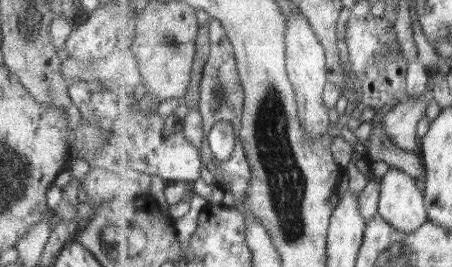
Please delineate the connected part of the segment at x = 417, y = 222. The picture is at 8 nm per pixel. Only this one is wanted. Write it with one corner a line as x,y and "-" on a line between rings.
392,166
381,181
381,215
402,231
414,232
431,220
427,195
417,178

